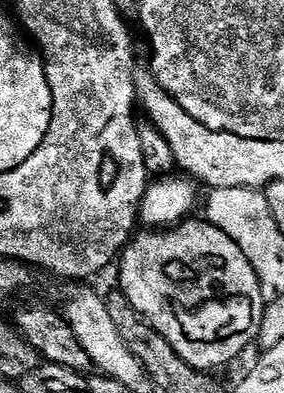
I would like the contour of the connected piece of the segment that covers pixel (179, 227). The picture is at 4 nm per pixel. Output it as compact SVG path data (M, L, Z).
M186 218L179 224L160 230L141 230L125 245L120 257L120 291L135 306L146 324L150 324L183 359L198 370L215 370L229 364L249 343L254 343L263 311L259 278L247 262L243 250L208 219Z

